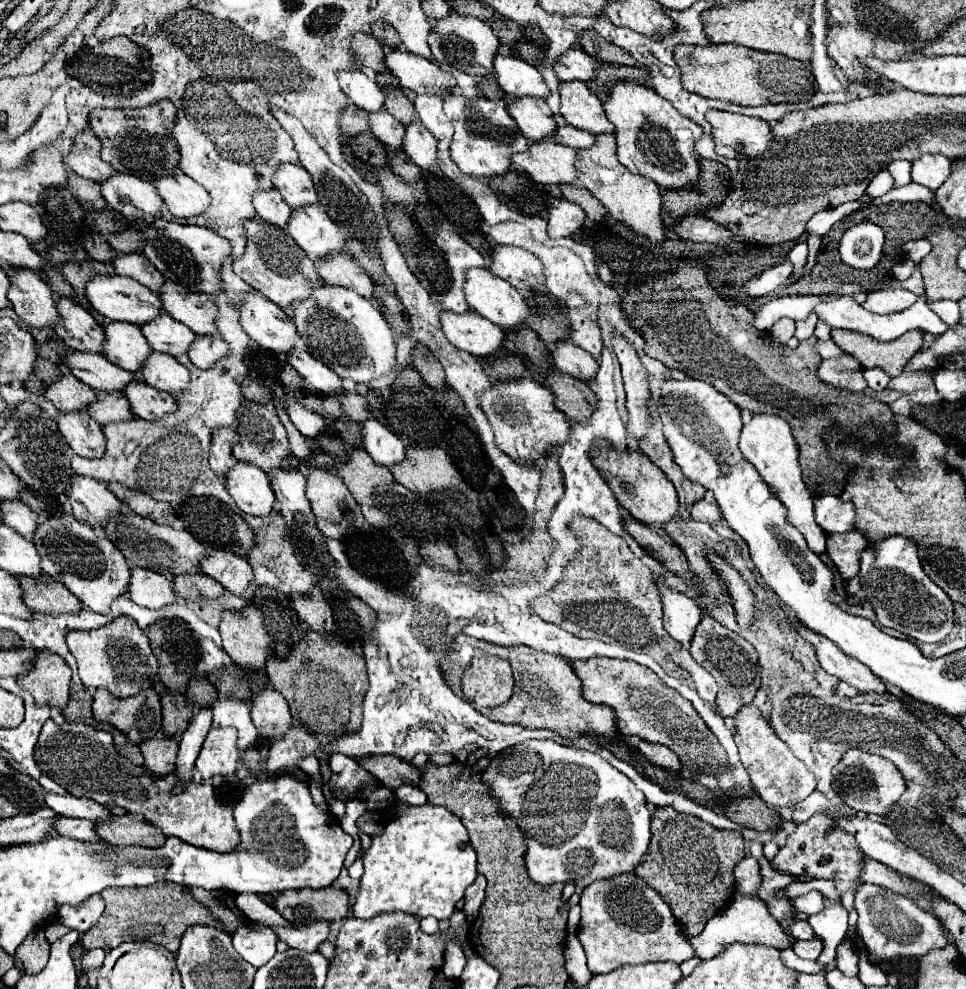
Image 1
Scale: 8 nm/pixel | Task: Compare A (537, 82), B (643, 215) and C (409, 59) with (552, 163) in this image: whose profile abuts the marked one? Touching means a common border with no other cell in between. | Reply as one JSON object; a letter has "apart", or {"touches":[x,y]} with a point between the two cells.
{"A":"apart","B":{"touches":[575,166]},"C":"apart"}

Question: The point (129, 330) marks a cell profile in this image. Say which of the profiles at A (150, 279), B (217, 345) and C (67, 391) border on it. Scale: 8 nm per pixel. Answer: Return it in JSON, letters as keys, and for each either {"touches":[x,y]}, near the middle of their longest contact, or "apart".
{"A":"apart","B":"apart","C":"apart"}

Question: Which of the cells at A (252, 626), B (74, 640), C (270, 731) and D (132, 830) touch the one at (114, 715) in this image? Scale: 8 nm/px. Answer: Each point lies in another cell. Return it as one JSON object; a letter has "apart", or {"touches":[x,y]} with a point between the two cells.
{"A":"apart","B":{"touches":[119,696]},"C":"apart","D":"apart"}

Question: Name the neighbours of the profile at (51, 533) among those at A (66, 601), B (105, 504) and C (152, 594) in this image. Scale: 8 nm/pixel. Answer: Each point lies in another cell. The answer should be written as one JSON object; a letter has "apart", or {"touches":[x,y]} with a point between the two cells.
{"A":{"touches":[65,587]},"B":{"touches":[86,522]},"C":{"touches":[128,581]}}

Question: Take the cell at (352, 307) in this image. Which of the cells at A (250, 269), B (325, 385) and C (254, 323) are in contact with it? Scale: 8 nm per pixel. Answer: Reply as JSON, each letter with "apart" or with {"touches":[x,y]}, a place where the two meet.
{"A":{"touches":[305,298]},"B":{"touches":[321,361]},"C":{"touches":[295,327]}}

